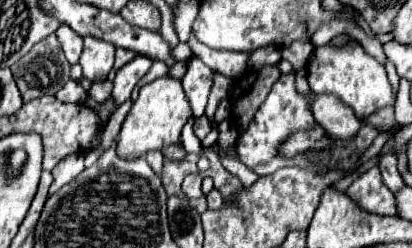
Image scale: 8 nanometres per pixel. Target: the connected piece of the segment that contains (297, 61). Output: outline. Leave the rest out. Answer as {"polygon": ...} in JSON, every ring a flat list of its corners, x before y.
{"polygon":[[301,41,291,43,289,47,283,47,283,59,289,61,295,71,299,71,305,67,305,59,311,49,313,49,313,43,301,43]]}

